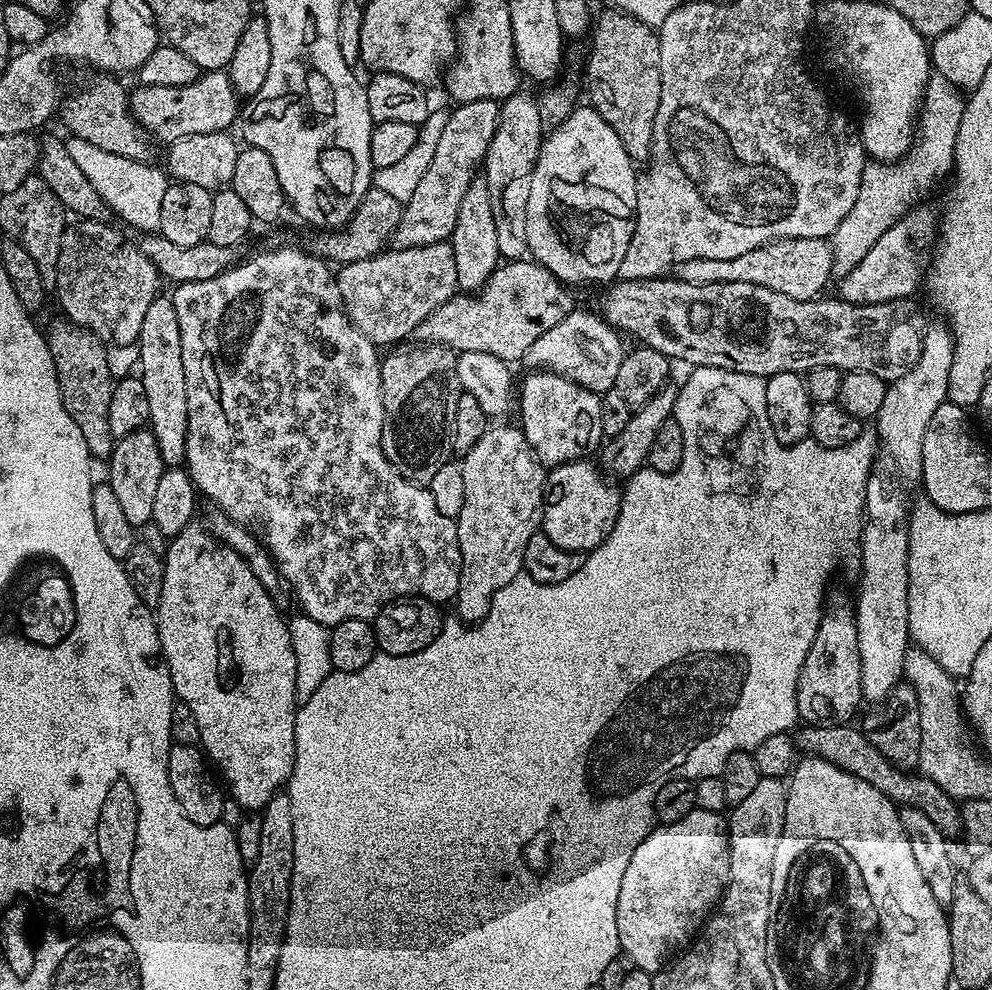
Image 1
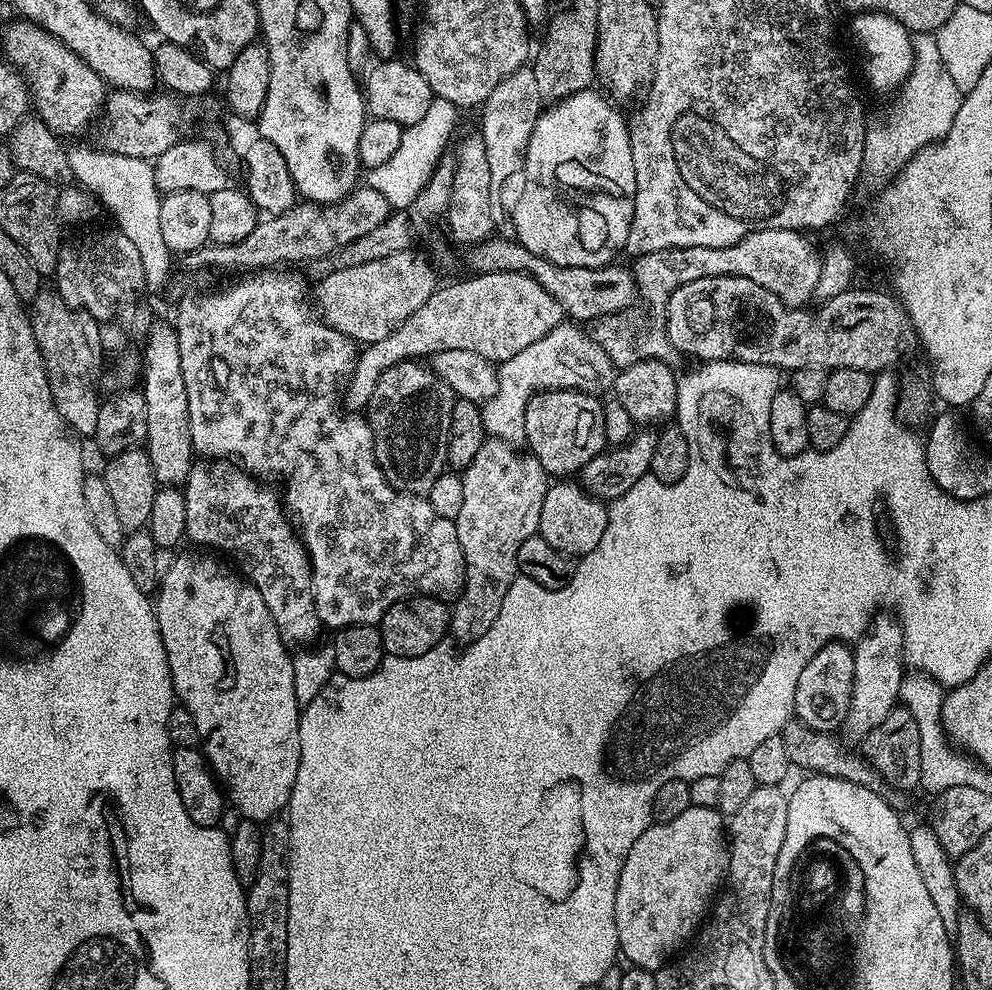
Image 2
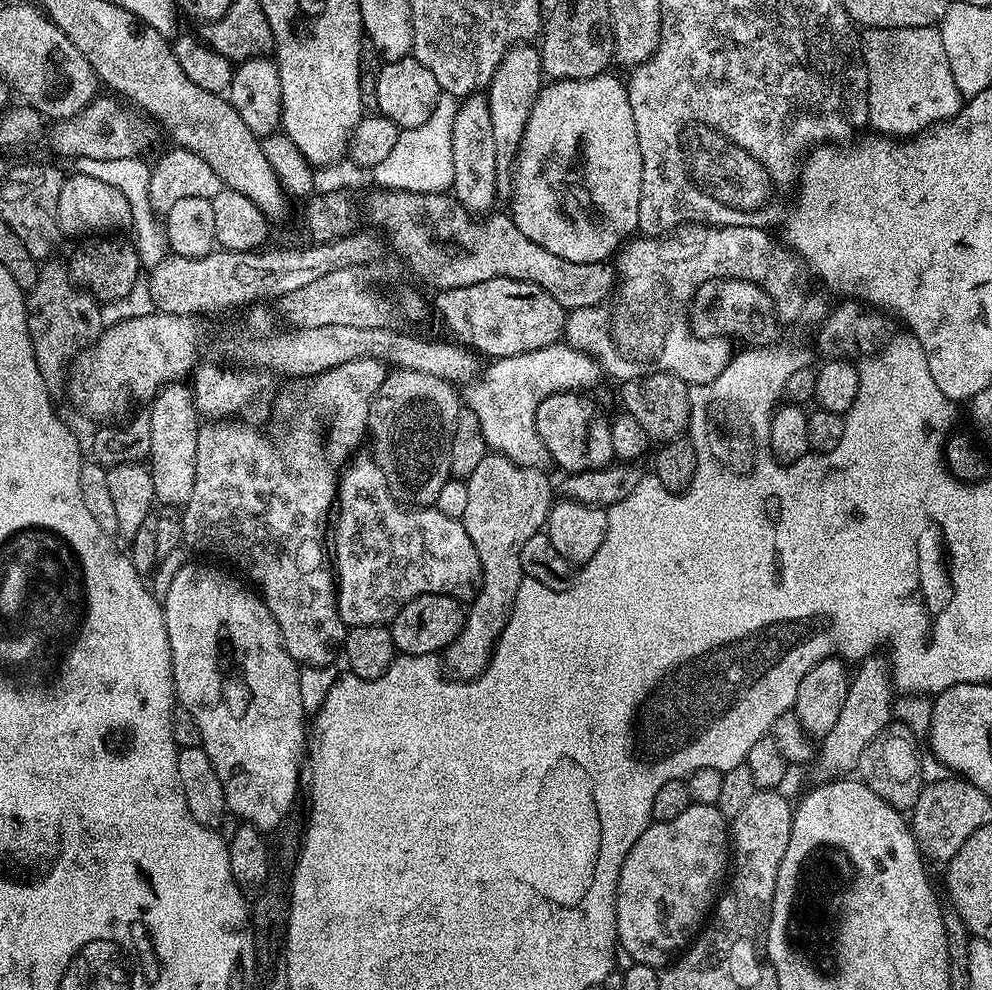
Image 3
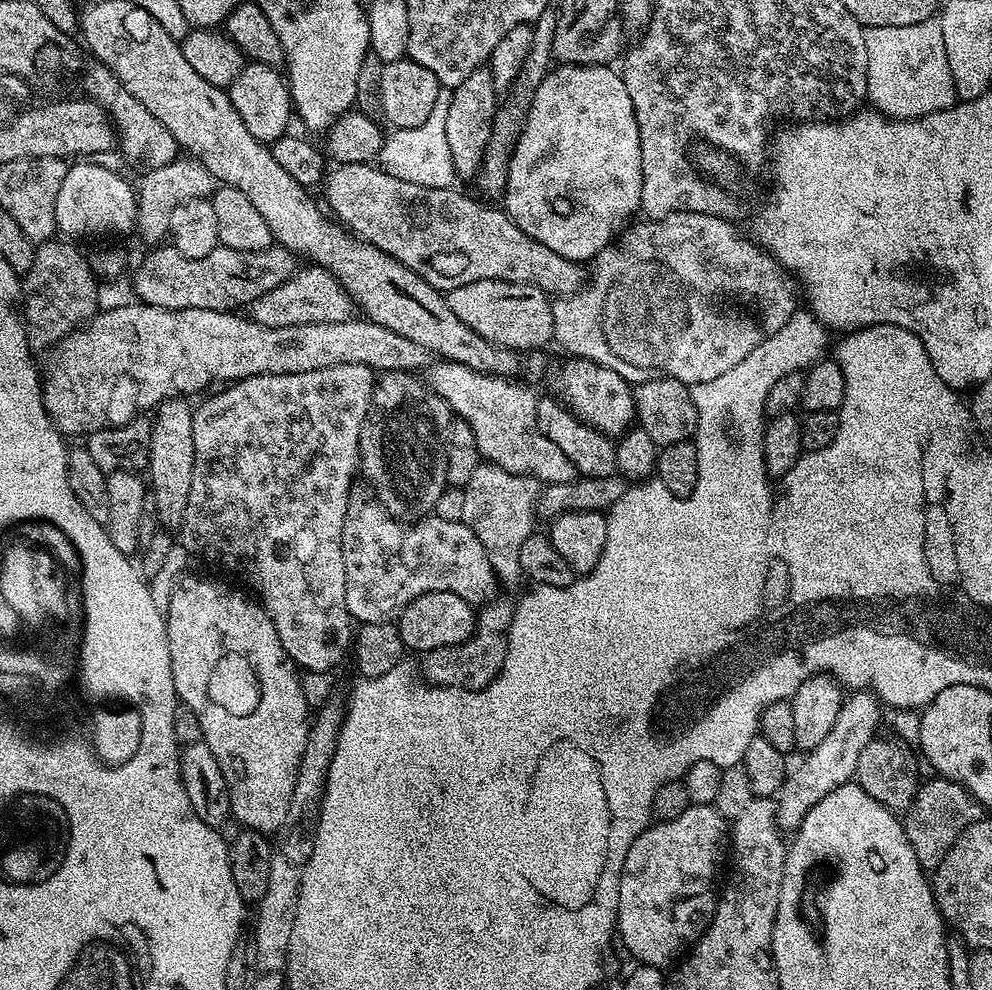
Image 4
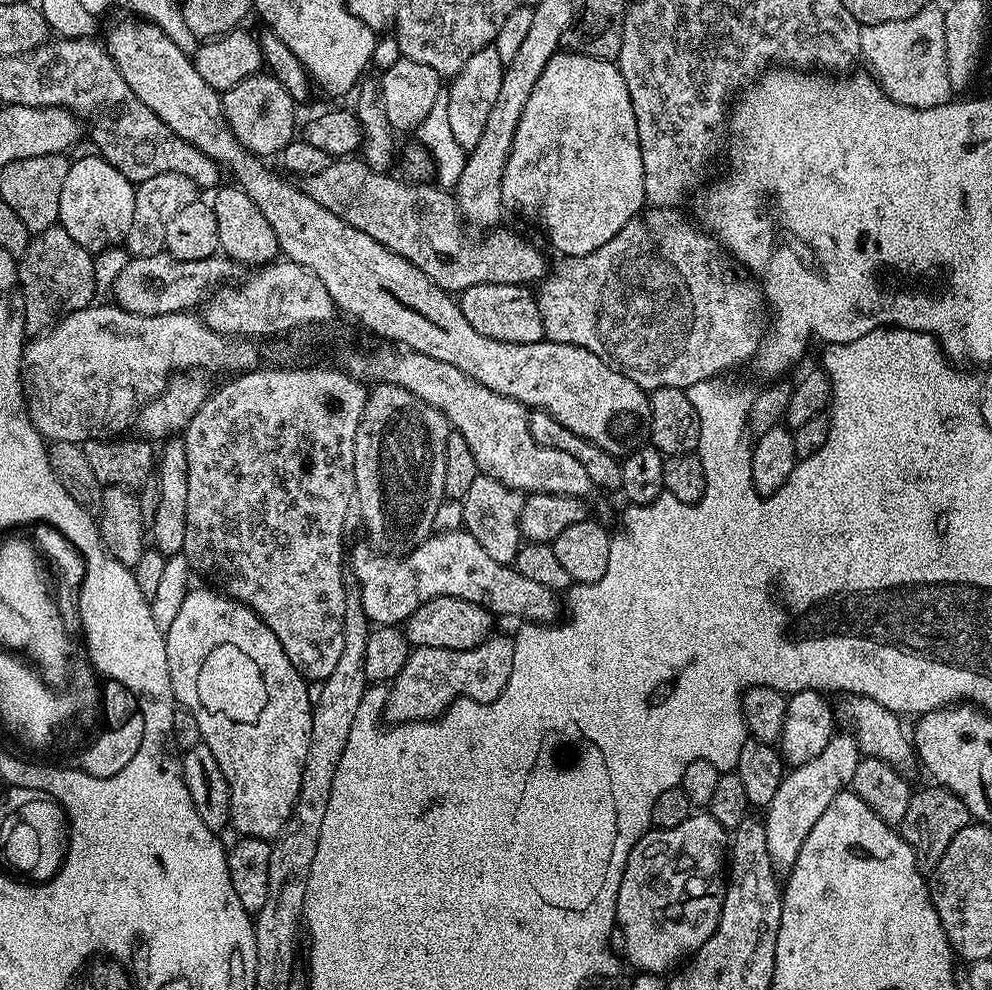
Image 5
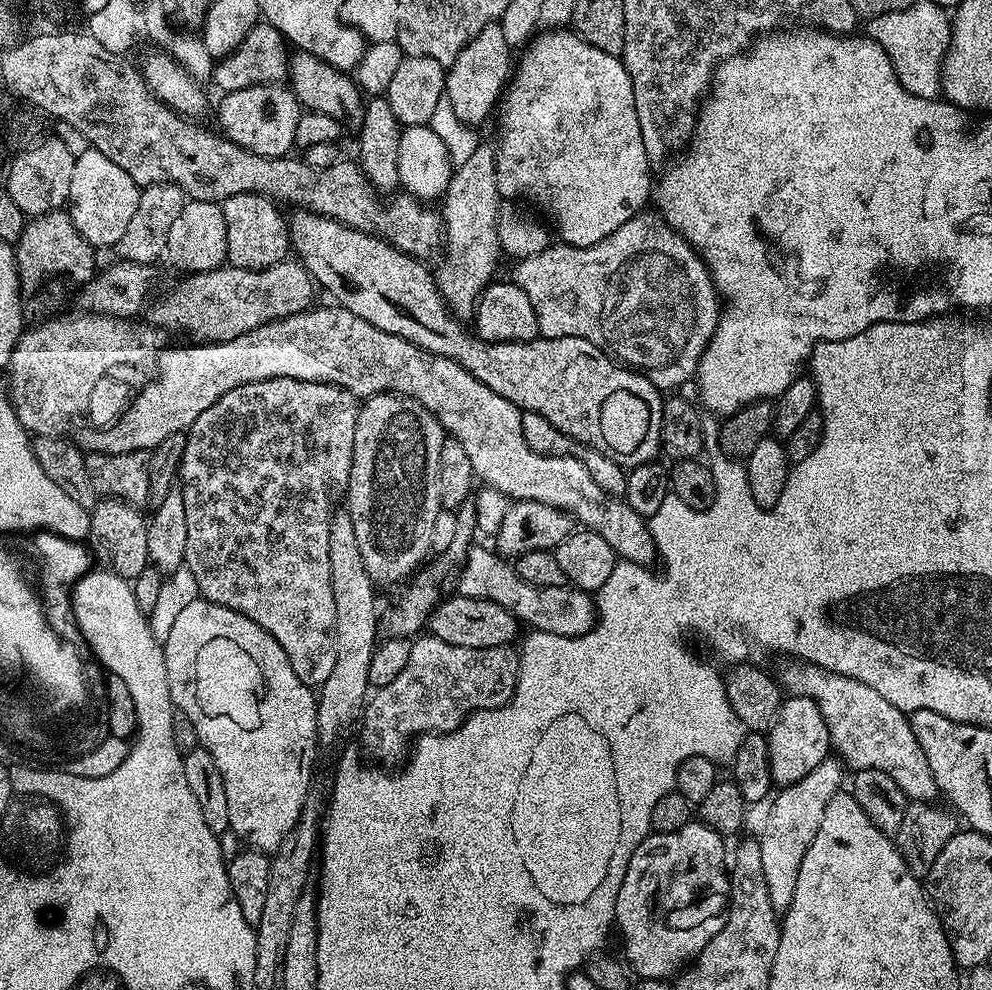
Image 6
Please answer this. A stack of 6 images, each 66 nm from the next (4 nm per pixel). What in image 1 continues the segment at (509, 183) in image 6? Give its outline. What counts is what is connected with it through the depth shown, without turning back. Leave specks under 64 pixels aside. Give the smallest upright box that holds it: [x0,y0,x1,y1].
[524,106,638,285]

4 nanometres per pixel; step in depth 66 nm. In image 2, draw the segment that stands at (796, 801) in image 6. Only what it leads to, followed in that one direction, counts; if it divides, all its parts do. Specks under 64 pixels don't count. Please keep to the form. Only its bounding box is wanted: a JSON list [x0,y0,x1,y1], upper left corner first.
[842,614,906,742]

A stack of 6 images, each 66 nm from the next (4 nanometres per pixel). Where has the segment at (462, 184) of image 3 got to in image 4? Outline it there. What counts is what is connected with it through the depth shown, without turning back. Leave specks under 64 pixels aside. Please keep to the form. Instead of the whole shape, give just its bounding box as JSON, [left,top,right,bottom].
[446,67,498,181]

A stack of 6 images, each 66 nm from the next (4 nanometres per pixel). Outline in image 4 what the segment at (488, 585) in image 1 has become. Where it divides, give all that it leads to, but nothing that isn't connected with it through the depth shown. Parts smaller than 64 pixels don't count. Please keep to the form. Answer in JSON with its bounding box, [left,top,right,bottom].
[422,462,542,690]

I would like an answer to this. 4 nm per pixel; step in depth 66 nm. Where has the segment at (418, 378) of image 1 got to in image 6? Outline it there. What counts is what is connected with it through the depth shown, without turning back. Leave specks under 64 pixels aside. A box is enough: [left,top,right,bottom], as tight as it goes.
[350,392,445,585]

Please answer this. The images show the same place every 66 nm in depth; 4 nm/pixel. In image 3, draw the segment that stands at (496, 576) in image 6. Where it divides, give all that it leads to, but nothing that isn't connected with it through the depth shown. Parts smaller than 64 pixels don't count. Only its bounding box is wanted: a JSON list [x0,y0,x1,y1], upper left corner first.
[330,455,480,626]

